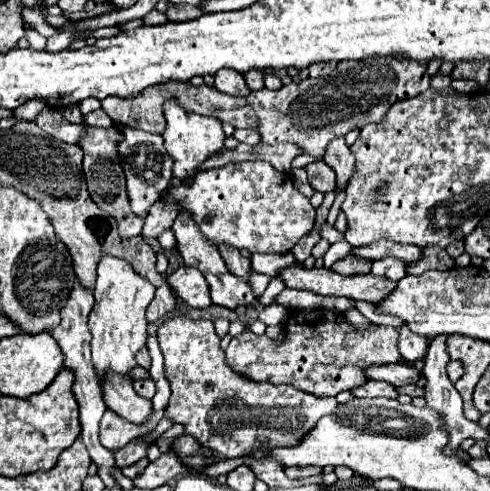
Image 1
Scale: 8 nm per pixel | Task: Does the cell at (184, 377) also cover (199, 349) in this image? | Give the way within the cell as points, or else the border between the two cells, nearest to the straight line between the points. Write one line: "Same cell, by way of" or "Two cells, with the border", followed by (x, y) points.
Same cell, by way of (187, 363)

